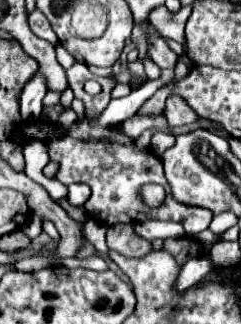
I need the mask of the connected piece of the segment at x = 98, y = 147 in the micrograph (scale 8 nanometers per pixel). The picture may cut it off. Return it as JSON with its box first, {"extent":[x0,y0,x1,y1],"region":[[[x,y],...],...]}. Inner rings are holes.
{"extent":[19,62,213,234],"region":[[[75,62],[69,70],[66,70],[66,77],[69,88],[73,90],[75,98],[81,98],[85,102],[85,120],[81,124],[73,124],[69,128],[63,126],[53,126],[49,122],[25,122],[19,124],[19,140],[29,140],[29,138],[37,138],[43,140],[49,148],[51,160],[57,160],[61,164],[59,172],[57,172],[57,180],[63,184],[71,184],[71,182],[85,182],[91,186],[91,200],[89,200],[89,216],[113,226],[117,222],[143,222],[143,220],[167,220],[167,222],[179,222],[187,234],[195,234],[201,230],[207,230],[213,214],[197,208],[197,206],[183,206],[181,202],[173,200],[169,194],[165,196],[163,204],[159,206],[159,212],[153,212],[154,208],[150,208],[143,202],[139,195],[141,186],[145,184],[161,184],[165,188],[165,192],[169,190],[169,184],[165,180],[163,174],[163,164],[157,156],[153,156],[151,150],[137,150],[135,142],[131,138],[127,138],[125,134],[119,134],[119,126],[113,128],[97,128],[91,126],[89,120],[99,114],[101,110],[107,108],[111,96],[111,88],[115,86],[115,80],[109,80],[107,77],[97,76],[97,82],[101,84],[101,92],[97,96],[91,96],[84,90],[84,84],[87,80],[93,80],[95,76],[87,70],[85,64]]]}

